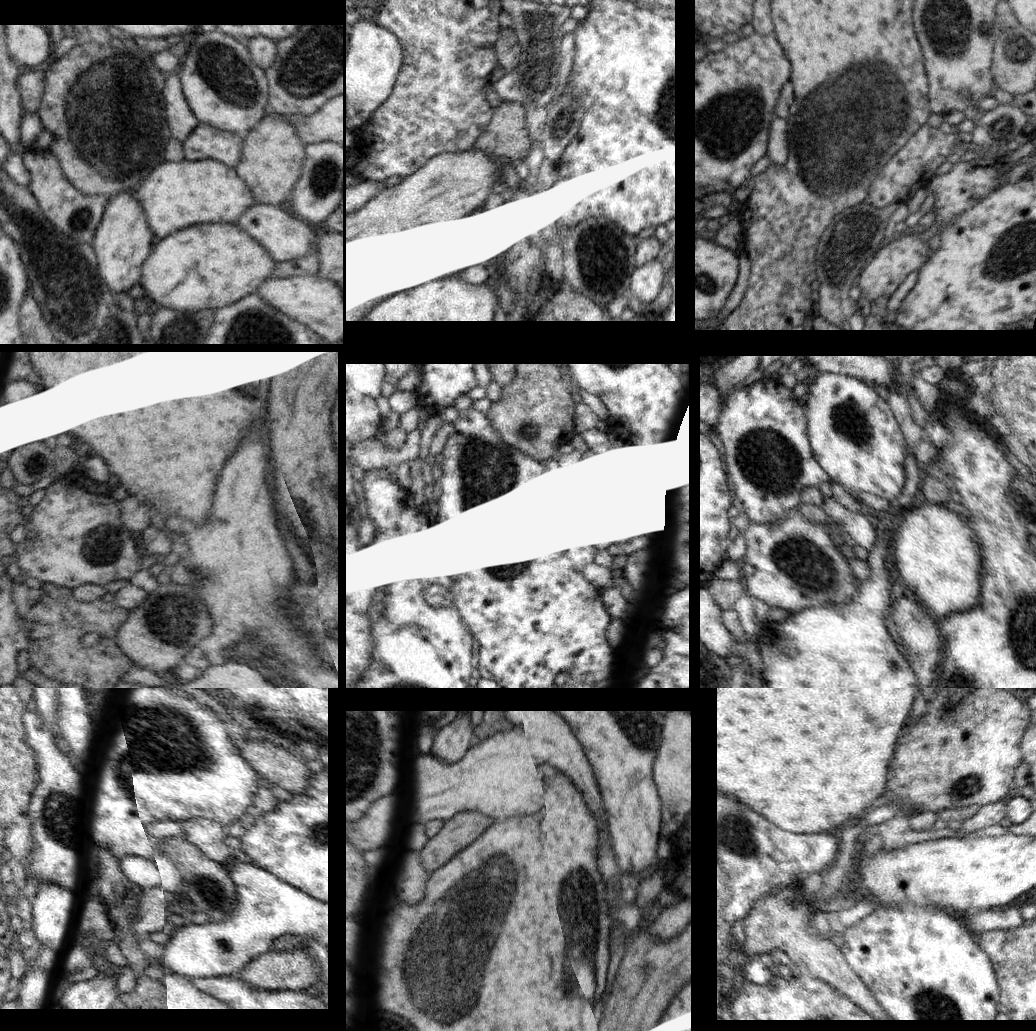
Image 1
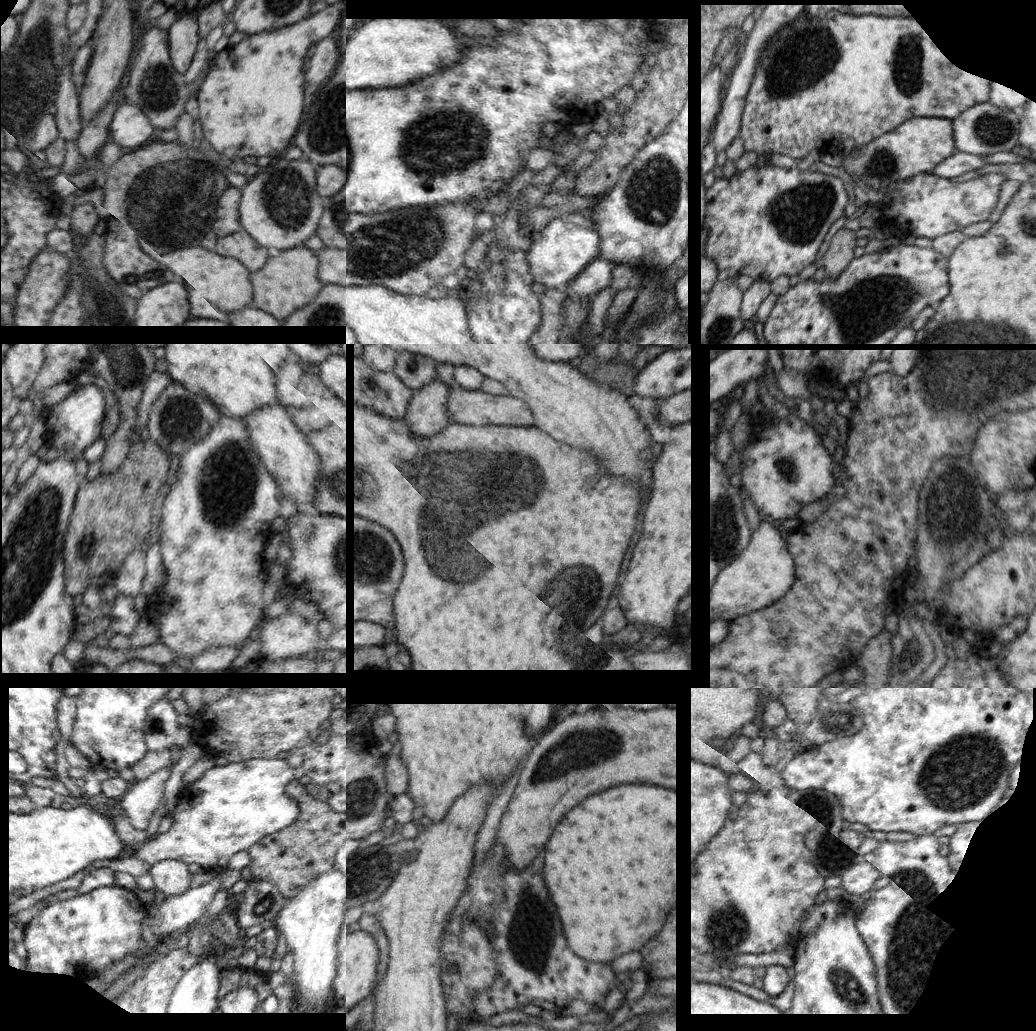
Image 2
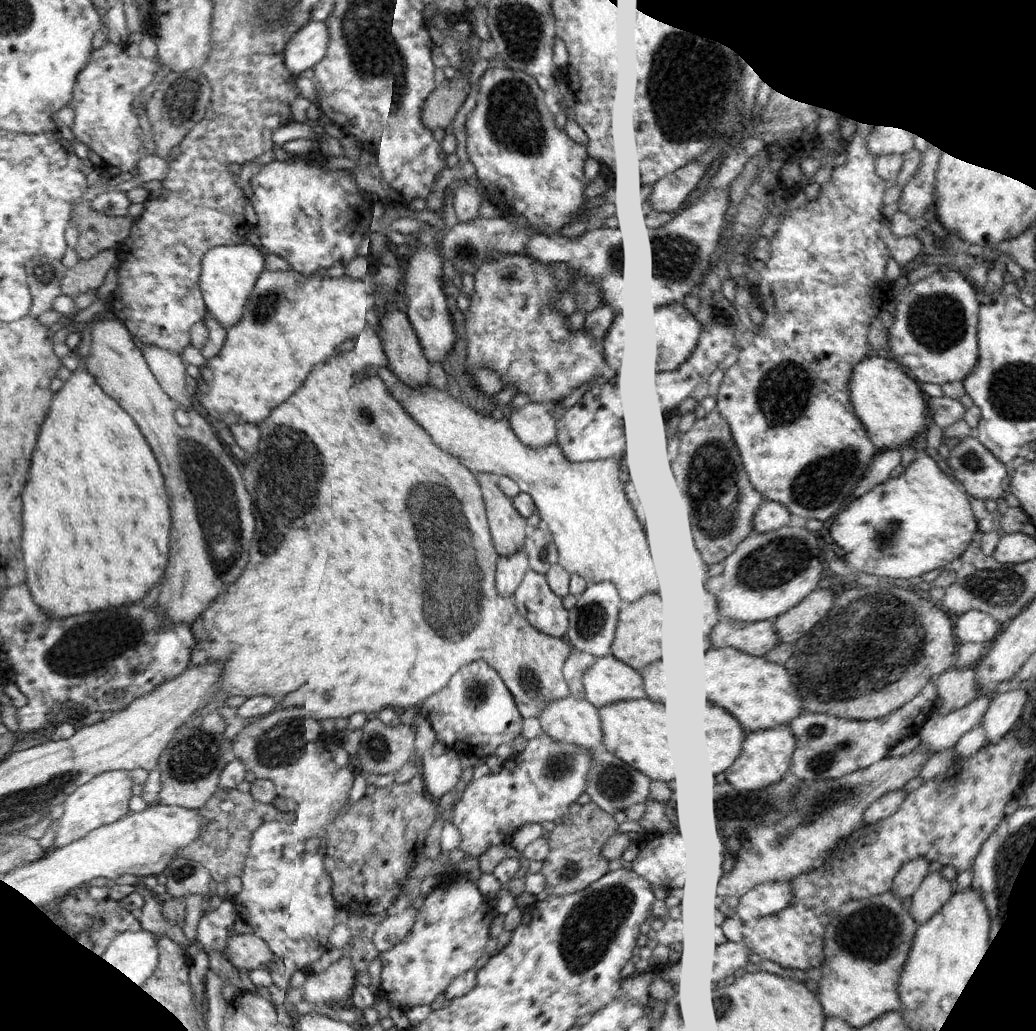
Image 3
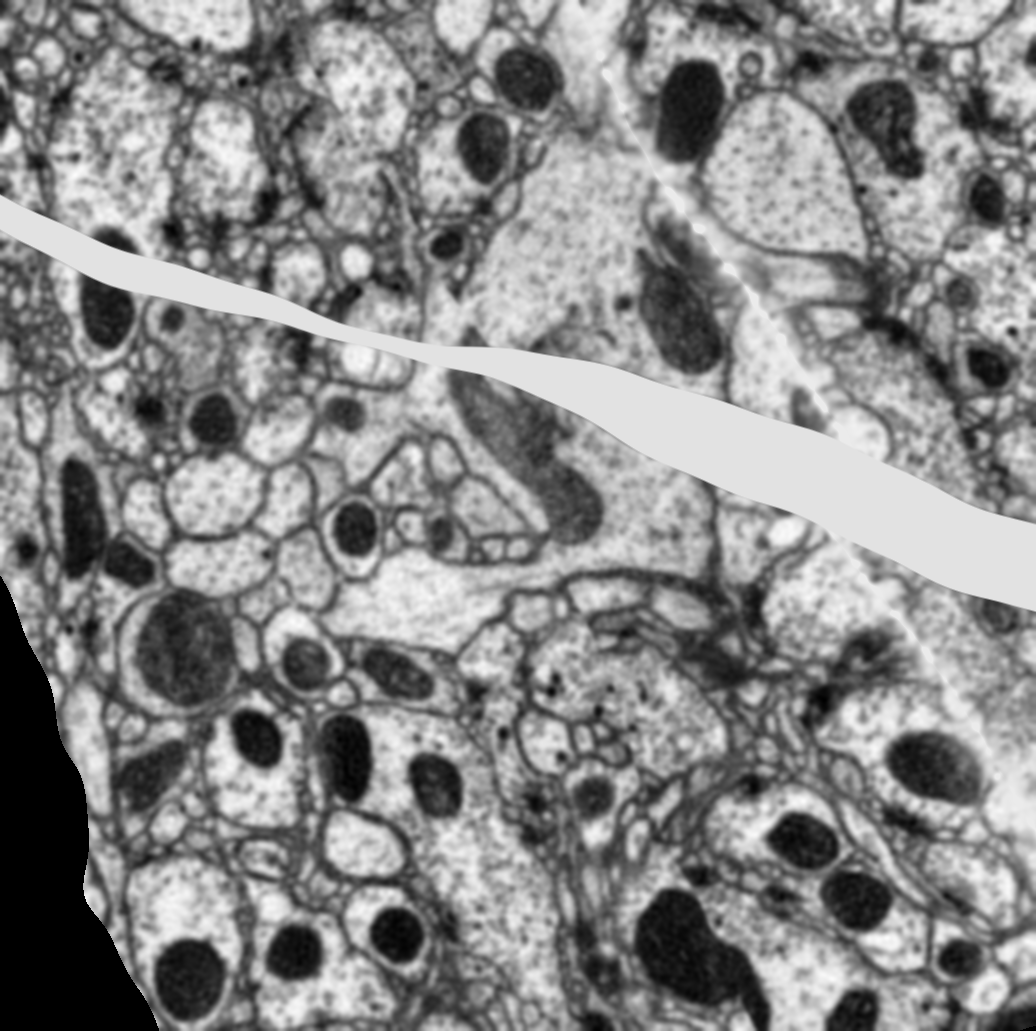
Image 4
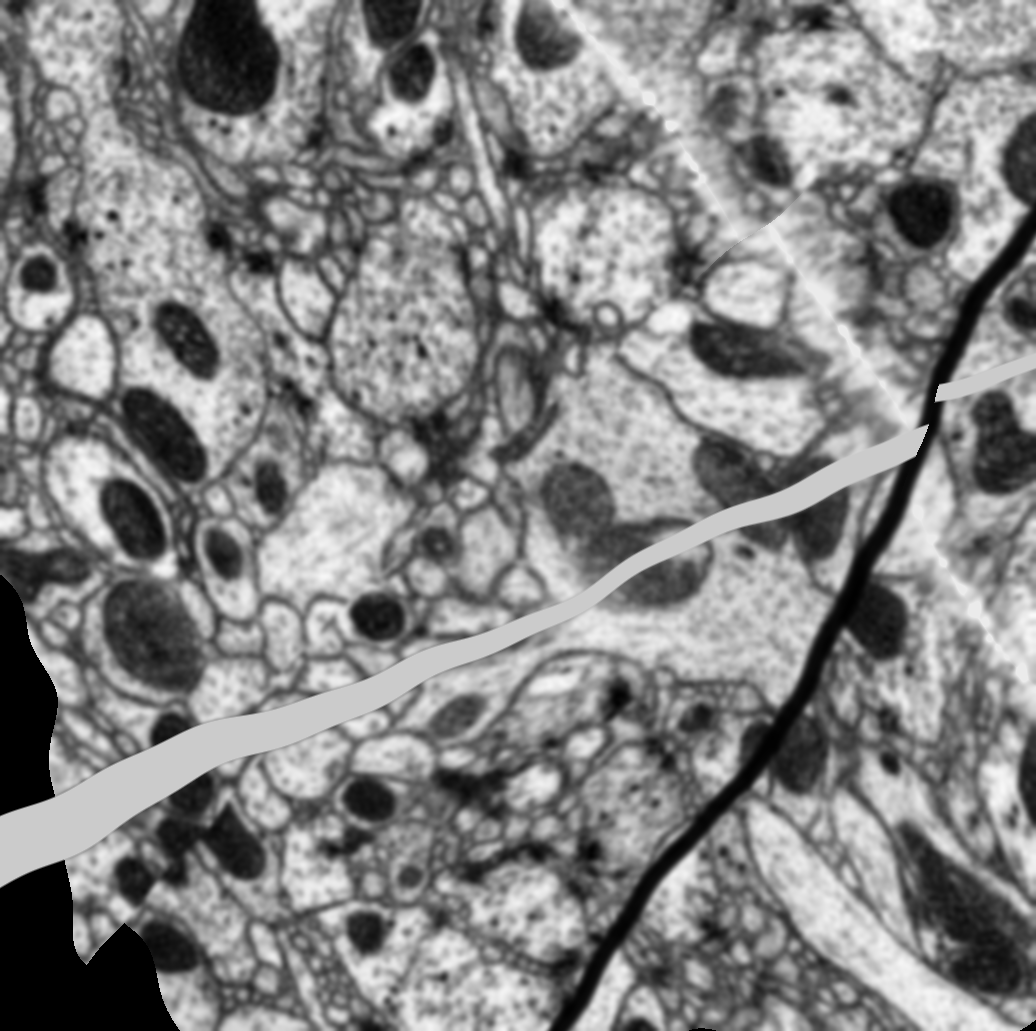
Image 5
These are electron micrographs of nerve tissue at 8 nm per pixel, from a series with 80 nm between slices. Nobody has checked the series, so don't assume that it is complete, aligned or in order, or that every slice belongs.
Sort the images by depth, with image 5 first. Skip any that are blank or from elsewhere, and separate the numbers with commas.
5, 4, 3, 2, 1

